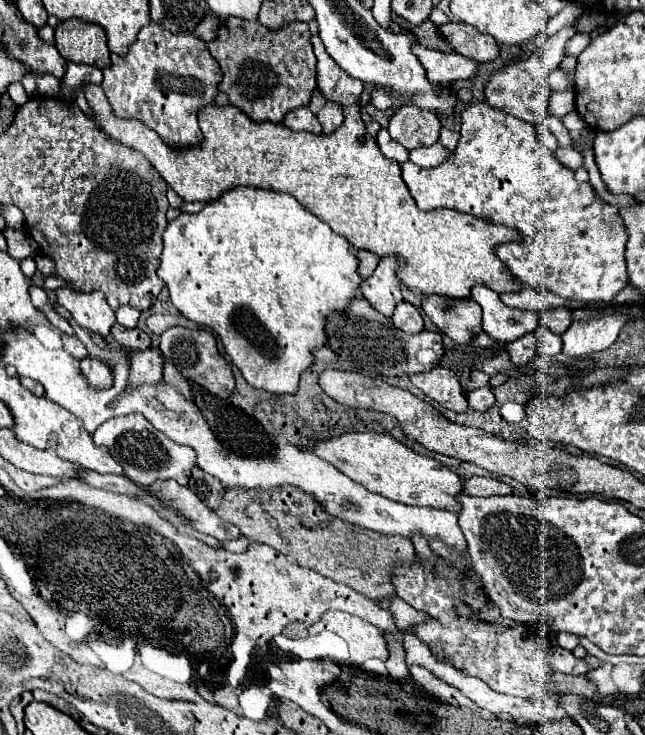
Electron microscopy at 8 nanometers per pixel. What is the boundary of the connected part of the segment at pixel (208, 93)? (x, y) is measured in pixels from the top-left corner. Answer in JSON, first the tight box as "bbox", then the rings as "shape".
{"bbox":[103,23,223,149],"shape":[[[149,23],[137,33],[127,55],[111,55],[111,67],[103,69],[103,91],[111,111],[119,119],[137,119],[153,129],[171,149],[203,143],[197,113],[215,103],[223,73],[201,39],[189,33],[171,33],[159,23]]]}

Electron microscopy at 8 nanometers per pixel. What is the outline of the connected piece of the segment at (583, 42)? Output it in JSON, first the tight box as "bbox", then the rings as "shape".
{"bbox":[565,35,589,57],"shape":[[[573,35],[569,41],[567,41],[567,45],[565,45],[565,55],[573,55],[573,57],[577,57],[585,47],[589,45],[589,35]]]}

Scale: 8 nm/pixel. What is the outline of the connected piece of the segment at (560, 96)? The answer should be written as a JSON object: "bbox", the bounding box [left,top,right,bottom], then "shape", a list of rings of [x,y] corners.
{"bbox":[551,89,575,119],"shape":[[[573,89],[563,91],[563,93],[555,93],[551,97],[551,115],[561,119],[563,115],[567,115],[573,109],[575,109],[575,93],[573,93]]]}

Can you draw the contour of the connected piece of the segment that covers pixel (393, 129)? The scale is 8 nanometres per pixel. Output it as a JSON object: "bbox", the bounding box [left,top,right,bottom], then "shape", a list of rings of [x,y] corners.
{"bbox":[389,107,441,149],"shape":[[[401,107],[389,121],[391,137],[405,149],[429,147],[437,141],[441,121],[431,117],[429,111],[419,111],[415,107]]]}

